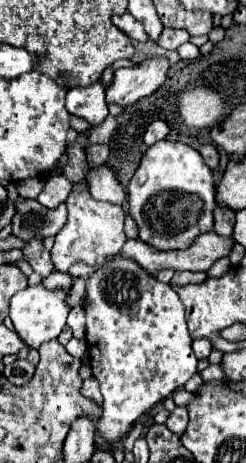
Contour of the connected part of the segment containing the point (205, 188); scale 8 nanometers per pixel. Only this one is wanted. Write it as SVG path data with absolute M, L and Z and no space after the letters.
M163 140L149 146L127 192L129 214L139 226L139 238L157 250L187 248L199 234L213 230L213 210L217 206L215 176L203 156L187 144Z

